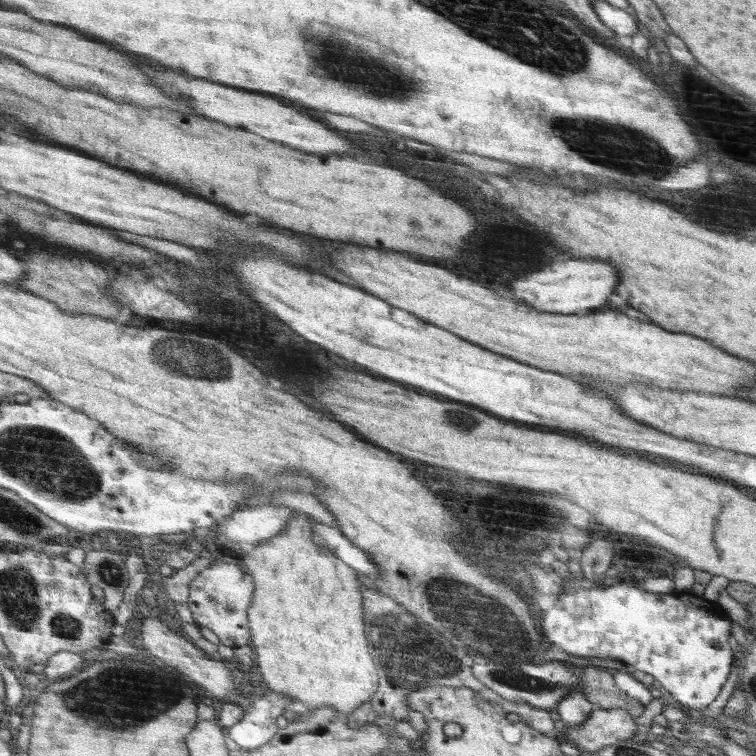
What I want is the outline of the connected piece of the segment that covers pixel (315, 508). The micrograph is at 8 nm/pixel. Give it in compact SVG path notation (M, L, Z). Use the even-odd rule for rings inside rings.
M281 490L271 496L269 504L285 506L308 514L317 523L324 523L338 530L335 516L316 497L300 490Z

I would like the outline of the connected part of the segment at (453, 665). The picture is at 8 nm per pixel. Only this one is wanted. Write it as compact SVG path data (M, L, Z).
M360 587L363 593L363 621L369 639L375 643L373 656L381 674L380 686L369 700L374 712L379 716L387 716L399 723L408 722L407 696L415 690L429 686L445 686L450 688L468 687L478 691L486 701L500 705L506 712L519 714L521 721L548 737L556 736L556 726L547 710L532 706L526 702L510 702L499 693L482 684L472 672L470 666L461 664L456 649L444 640L446 648L440 646L442 634L435 628L426 626L424 619L409 613L399 602L387 597L378 589Z

